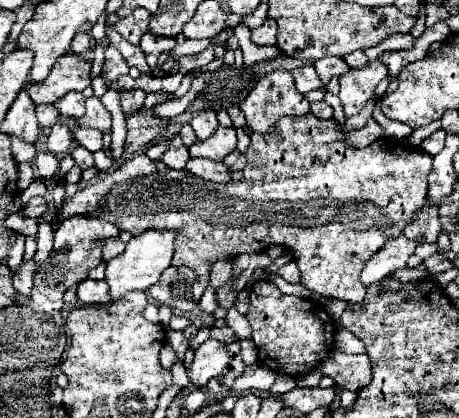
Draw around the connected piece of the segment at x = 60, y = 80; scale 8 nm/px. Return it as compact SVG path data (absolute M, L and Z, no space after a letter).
M62 55L44 81L40 83L28 81L24 89L28 91L34 103L54 103L68 91L84 91L86 87L90 87L92 83L90 71L92 71L90 59L84 59L80 55Z

